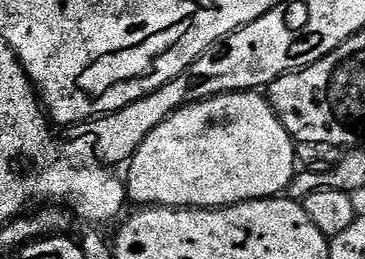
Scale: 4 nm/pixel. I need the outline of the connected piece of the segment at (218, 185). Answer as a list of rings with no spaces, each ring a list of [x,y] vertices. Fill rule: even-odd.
[[[236,91],[216,95],[179,108],[163,125],[147,133],[143,145],[139,145],[127,164],[127,195],[137,205],[182,209],[216,209],[252,199],[271,199],[280,196],[295,178],[293,165],[298,160],[294,146],[294,139],[283,129],[264,94]]]

